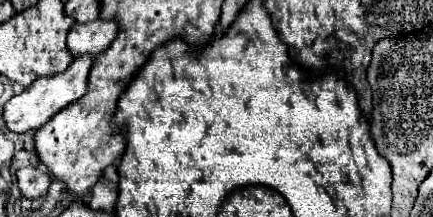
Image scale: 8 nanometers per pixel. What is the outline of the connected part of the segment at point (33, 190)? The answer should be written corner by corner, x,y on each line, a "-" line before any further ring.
24,167
16,171
16,179
18,179
18,189
26,199
36,199
46,195
52,179
46,171
40,171
36,167

